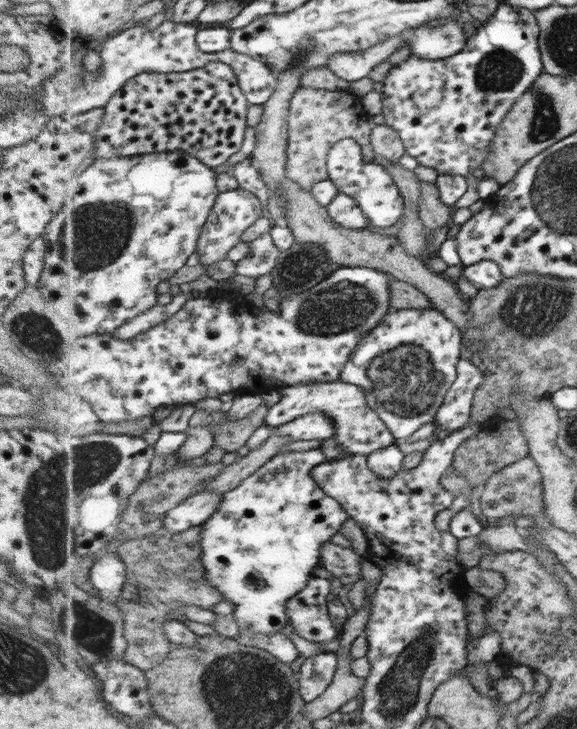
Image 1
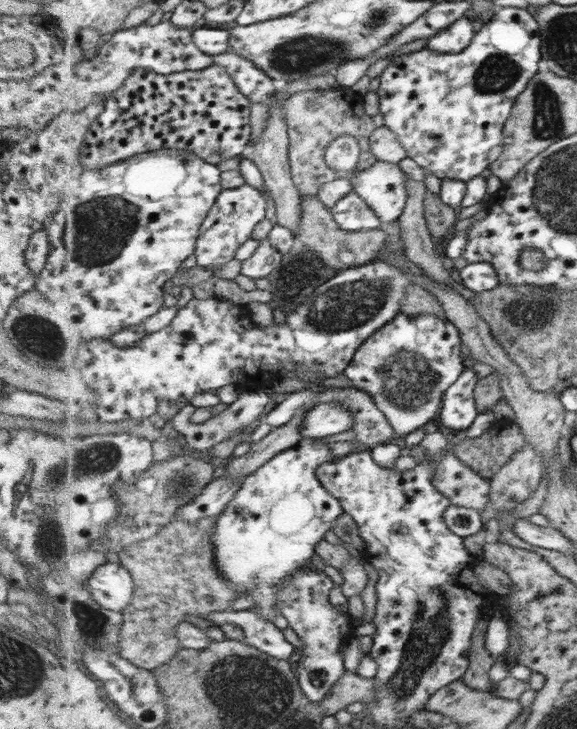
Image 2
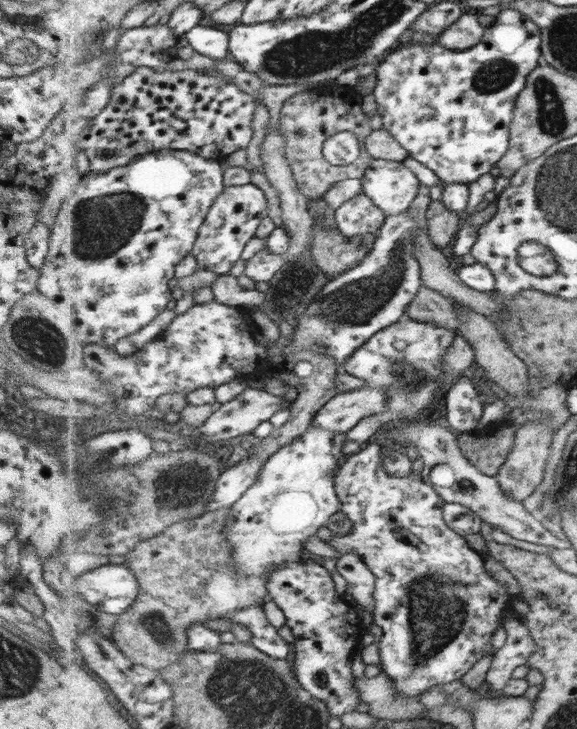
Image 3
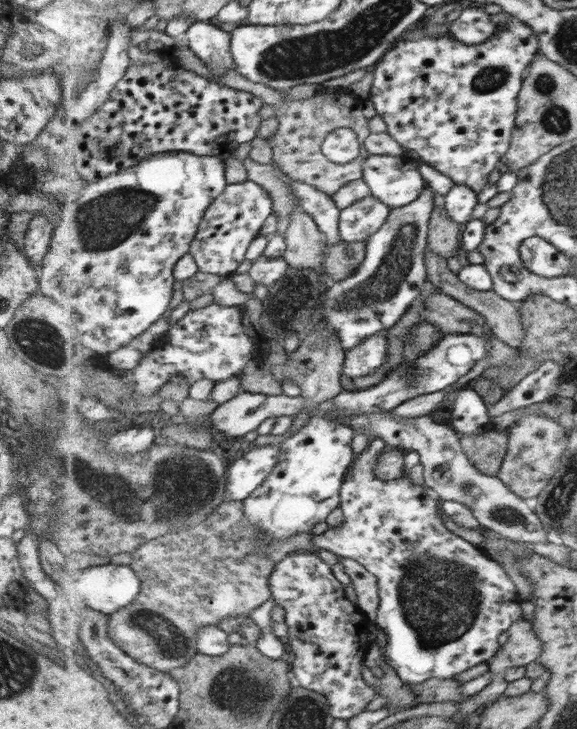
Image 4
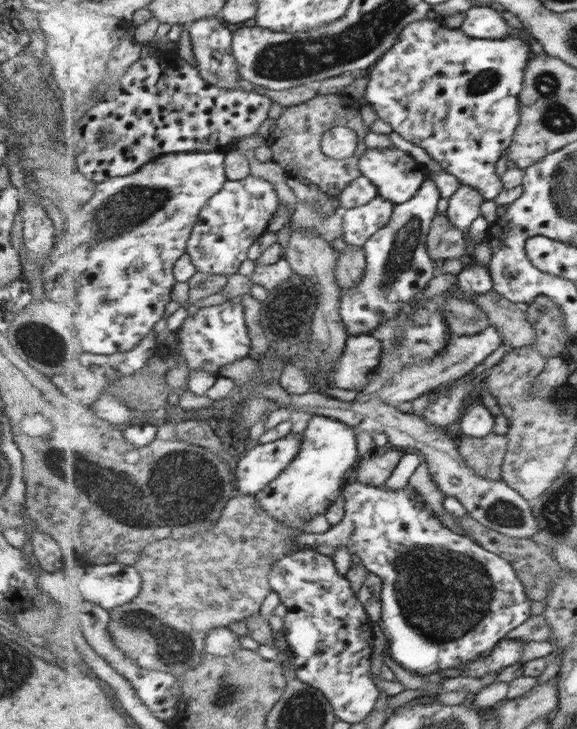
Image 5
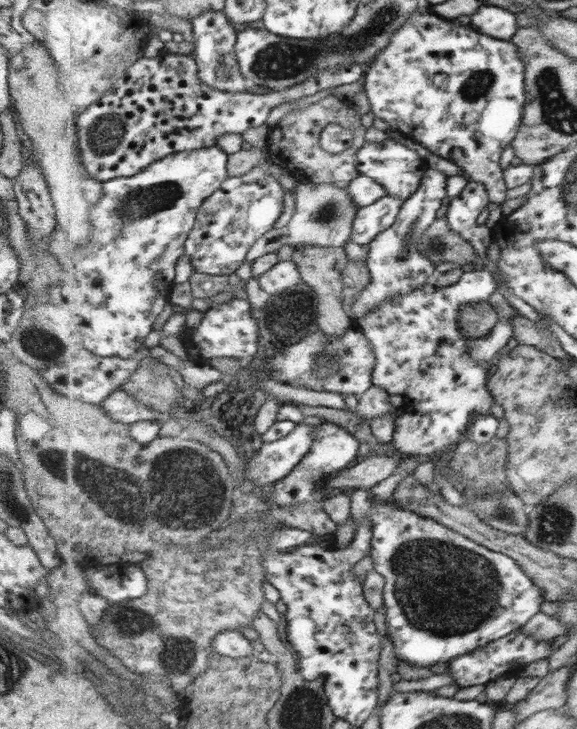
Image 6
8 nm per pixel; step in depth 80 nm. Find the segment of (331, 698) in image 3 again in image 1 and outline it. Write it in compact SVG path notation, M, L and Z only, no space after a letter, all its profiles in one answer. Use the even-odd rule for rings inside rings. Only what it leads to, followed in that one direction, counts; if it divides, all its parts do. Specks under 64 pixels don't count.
M314 576L308 586L288 603L290 624L296 634L313 642L329 642L339 638L342 628L332 619L328 596L331 582ZM328 651L302 660L299 669L300 691L305 702L319 699L328 690L338 666L337 654Z

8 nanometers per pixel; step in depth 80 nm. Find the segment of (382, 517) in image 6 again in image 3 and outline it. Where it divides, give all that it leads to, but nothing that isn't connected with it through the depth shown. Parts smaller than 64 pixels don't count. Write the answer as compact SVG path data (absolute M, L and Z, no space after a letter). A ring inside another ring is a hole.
M372 443L367 445L359 454L351 455L344 461L337 470L335 470L335 488L336 493L342 501L342 511L348 516L349 520L353 522L350 532L346 534L335 535L331 537L331 541L325 541L334 549L341 551L342 554L357 553L361 555L363 562L371 569L371 572L377 577L376 589L374 597L376 598L376 609L373 612L374 624L380 626L382 629L382 636L379 643L379 659L382 670L386 672L389 679L395 683L396 692L401 692L403 696L410 696L411 698L420 698L421 694L428 692L434 686L441 686L463 678L469 670L475 666L476 662L481 660L485 653L494 653L495 650L492 645L493 635L498 631L500 626L504 626L502 620L505 616L509 616L509 602L511 602L511 594L507 592L507 588L493 579L491 575L485 571L486 555L475 551L467 540L460 536L459 533L453 531L444 519L444 506L446 500L436 491L433 484L429 484L423 478L421 473L407 475L404 477L391 476L385 472L383 468L384 460L381 457L381 447L379 444Z

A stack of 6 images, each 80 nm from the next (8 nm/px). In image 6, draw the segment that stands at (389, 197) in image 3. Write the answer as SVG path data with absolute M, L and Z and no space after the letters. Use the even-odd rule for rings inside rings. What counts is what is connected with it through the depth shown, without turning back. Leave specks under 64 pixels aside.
M392 138L385 142L367 142L363 148L357 150L356 164L361 175L374 178L388 190L389 196L398 196L403 201L407 201L419 190L425 173L430 168L428 161L416 149Z

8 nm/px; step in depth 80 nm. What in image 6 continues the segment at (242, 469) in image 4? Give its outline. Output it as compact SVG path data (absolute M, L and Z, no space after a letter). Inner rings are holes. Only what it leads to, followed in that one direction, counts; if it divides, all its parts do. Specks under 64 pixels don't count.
M298 424L295 431L285 438L271 443L264 443L251 459L249 468L244 472L246 480L250 480L255 486L267 486L280 481L289 475L309 454L313 441L317 439L317 427Z

